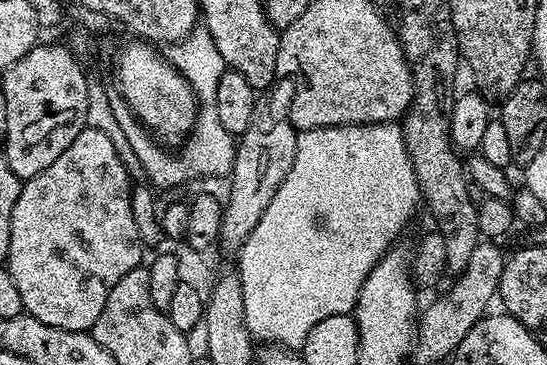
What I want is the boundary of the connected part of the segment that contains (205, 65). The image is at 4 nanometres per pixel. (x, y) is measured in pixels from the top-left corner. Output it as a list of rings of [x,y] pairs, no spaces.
[[[198,27],[186,38],[171,44],[166,55],[170,64],[191,84],[192,91],[196,94],[198,108],[195,125],[192,127],[190,138],[185,142],[184,146],[186,147],[181,157],[176,157],[166,153],[163,146],[160,148],[154,145],[155,140],[133,112],[129,110],[127,104],[115,104],[114,115],[126,134],[134,155],[138,156],[144,165],[148,181],[158,189],[182,185],[200,176],[216,179],[229,178],[236,156],[237,140],[235,136],[227,133],[226,129],[223,128],[217,111],[218,81],[221,80],[222,73],[226,70],[221,53],[214,45],[213,38],[210,37],[207,28]]]

